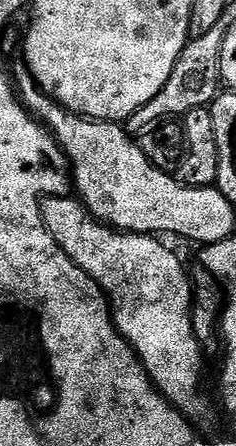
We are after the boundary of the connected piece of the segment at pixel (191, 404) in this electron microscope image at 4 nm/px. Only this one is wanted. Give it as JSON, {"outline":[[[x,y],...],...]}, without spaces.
{"outline":[[[62,196],[62,197],[59,197],[59,198],[45,198],[44,201],[42,201],[42,203],[41,203],[41,215],[43,216],[43,220],[45,221],[46,228],[49,229],[49,231],[51,232],[51,236],[53,237],[53,239],[55,239],[57,241],[57,243],[63,248],[63,252],[67,252],[67,256],[71,256],[71,260],[75,260],[75,264],[77,266],[81,266],[83,268],[83,272],[87,272],[87,276],[91,276],[92,278],[94,278],[95,281],[97,281],[97,285],[100,286],[101,289],[105,291],[106,299],[108,299],[108,301],[111,303],[111,309],[113,311],[113,321],[114,321],[114,323],[117,327],[117,330],[123,335],[123,337],[125,337],[125,339],[127,341],[129,341],[129,347],[131,347],[131,349],[133,349],[133,351],[136,352],[137,358],[143,364],[143,368],[146,370],[146,372],[149,373],[149,379],[153,382],[154,386],[156,386],[157,391],[160,392],[160,394],[162,396],[164,396],[164,398],[167,401],[169,401],[170,404],[172,404],[175,407],[175,409],[180,412],[180,414],[182,414],[184,416],[184,418],[188,418],[190,423],[192,423],[192,425],[194,427],[202,428],[201,426],[211,425],[212,422],[215,421],[216,418],[217,418],[218,407],[215,405],[215,402],[214,402],[215,407],[213,407],[212,400],[209,399],[208,396],[205,395],[204,392],[200,390],[201,373],[203,373],[204,370],[205,370],[205,360],[207,360],[207,358],[206,358],[206,355],[203,353],[203,347],[202,347],[199,339],[197,339],[195,328],[193,327],[193,307],[194,307],[193,293],[194,293],[194,288],[193,288],[193,286],[190,285],[190,275],[187,273],[186,263],[185,264],[181,263],[180,260],[177,259],[176,256],[173,255],[172,252],[169,251],[168,248],[165,247],[163,243],[161,243],[161,242],[164,242],[164,241],[162,241],[162,239],[160,237],[150,236],[148,234],[126,234],[122,231],[112,229],[112,228],[102,224],[102,223],[94,220],[91,217],[89,211],[85,209],[84,205],[82,205],[82,203],[80,201],[78,201],[78,199],[76,197],[73,197],[73,196]]]}

